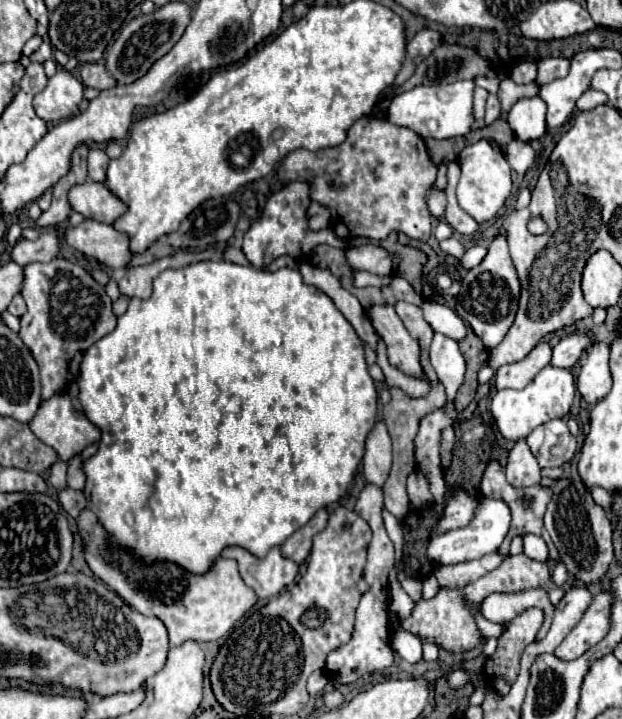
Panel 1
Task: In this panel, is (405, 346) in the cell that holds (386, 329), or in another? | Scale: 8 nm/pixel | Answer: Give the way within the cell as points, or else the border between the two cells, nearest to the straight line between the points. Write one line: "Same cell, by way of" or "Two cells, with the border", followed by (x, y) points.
Same cell, by way of (398, 336)

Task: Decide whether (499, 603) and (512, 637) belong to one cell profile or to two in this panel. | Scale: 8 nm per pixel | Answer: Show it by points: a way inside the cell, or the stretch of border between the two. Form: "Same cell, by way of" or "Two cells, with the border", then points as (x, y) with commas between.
Two cells, with the border (505, 625), (517, 615), (523, 613), (523, 611), (533, 607), (539, 608), (544, 613), (544, 622), (537, 633), (536, 640)

